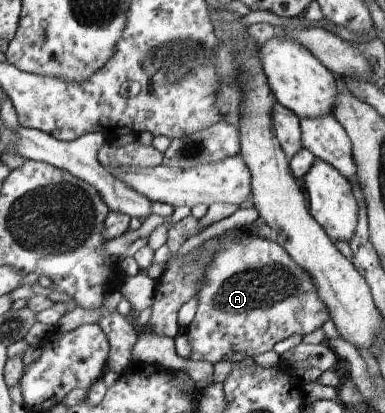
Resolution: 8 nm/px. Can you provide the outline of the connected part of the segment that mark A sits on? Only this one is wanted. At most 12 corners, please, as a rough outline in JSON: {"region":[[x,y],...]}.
{"region":[[228,232],[189,360],[256,357],[330,319],[275,241]]}

